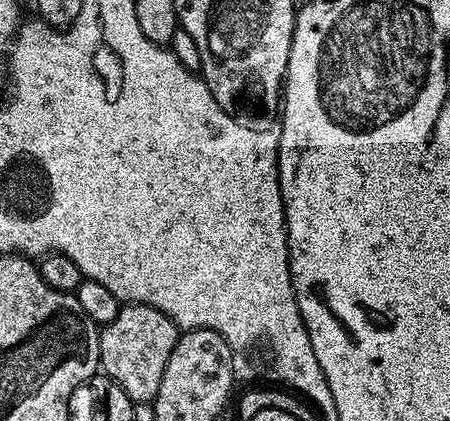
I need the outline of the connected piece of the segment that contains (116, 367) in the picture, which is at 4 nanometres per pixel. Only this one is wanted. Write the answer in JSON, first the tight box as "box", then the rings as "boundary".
{"box":[100,304,179,402],"boundary":[[[125,304],[115,322],[100,329],[100,371],[112,378],[135,402],[152,402],[157,396],[159,382],[163,382],[163,370],[167,370],[167,358],[175,350],[179,329],[167,314],[146,304]]]}

